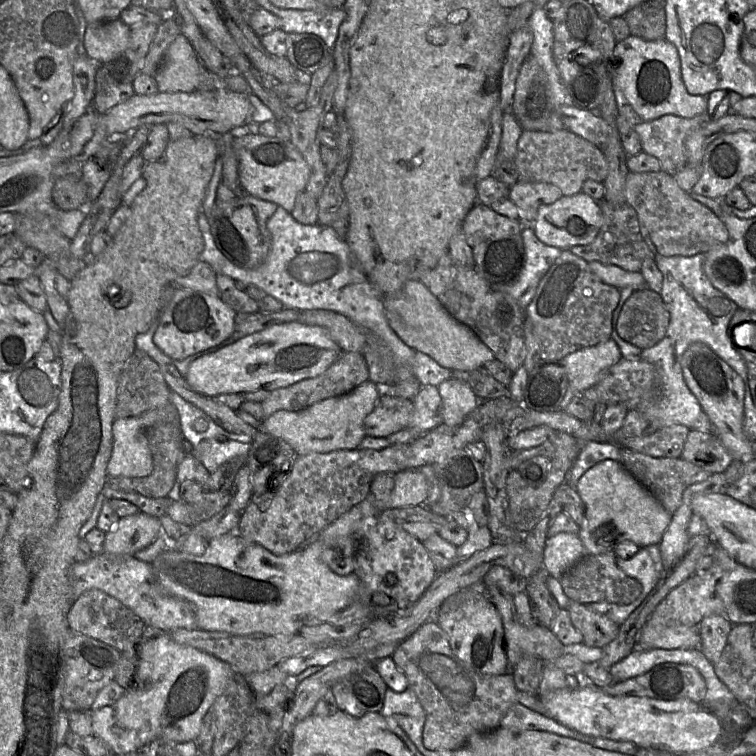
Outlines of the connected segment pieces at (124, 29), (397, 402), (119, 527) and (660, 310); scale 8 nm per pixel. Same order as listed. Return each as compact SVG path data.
M120 19L87 24L83 35L86 54L105 63L127 49L130 33L130 27Z
M381 394L372 412L364 419L366 436L388 437L408 426L413 401Z
M142 511L120 517L116 525L105 533L103 552L119 555L134 555L145 549L162 533L159 518Z
M645 286L635 290L624 303L616 330L621 339L645 350L664 338L669 321L660 294Z

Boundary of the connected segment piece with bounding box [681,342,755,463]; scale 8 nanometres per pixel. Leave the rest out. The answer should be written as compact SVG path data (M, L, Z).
M694 342L685 350L681 357L681 368L687 387L713 425L713 433L734 461L746 463L755 459L753 442L747 439L743 431L744 384L739 375L702 342Z

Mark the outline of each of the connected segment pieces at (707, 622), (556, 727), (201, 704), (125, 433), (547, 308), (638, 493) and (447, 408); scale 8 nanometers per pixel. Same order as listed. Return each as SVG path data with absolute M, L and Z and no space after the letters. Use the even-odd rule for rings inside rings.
M721 615L704 617L699 623L700 651L711 664L719 660L731 628L732 623Z
M519 701L508 709L500 726L513 732L542 730L573 739L576 739L578 733L549 716L530 710Z
M147 626L136 644L138 666L135 681L113 705L119 725L134 730L146 747L154 742L178 744L196 740L201 731L202 720L227 683L237 674L228 663L189 645L172 640L169 631Z
M152 409L138 416L115 417L113 448L107 463L109 476L144 477L151 474L153 459L146 430L158 421L158 414L158 409Z
M563 250L538 284L525 310L540 345L544 363L557 363L577 350L595 346L611 338L612 315L620 290L601 281L584 259Z
M604 460L587 470L576 484L576 491L585 505L584 522L579 528L579 537L587 555L611 552L622 542L634 542L640 549L658 544L671 523L672 516L643 487L625 467L614 460Z
M450 377L438 386L443 401L443 420L448 426L460 425L479 405L480 399L466 381Z

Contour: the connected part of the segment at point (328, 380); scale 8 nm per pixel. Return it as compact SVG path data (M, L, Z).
M341 351L339 357L320 375L270 391L261 403L264 419L278 410L299 411L327 398L344 395L367 380L369 370L364 356L359 352Z

